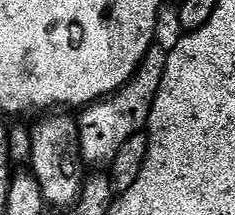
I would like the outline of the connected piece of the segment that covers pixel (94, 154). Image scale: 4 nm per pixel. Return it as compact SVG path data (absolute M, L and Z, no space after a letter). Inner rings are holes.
M159 44L152 45L137 72L120 90L78 111L77 145L79 157L86 165L88 162L91 166L106 167L117 156L117 152L121 152L125 140L129 140L146 127L147 117L153 108L153 100L157 96L157 88L161 88L161 76L165 76L166 63L167 50L159 47Z

